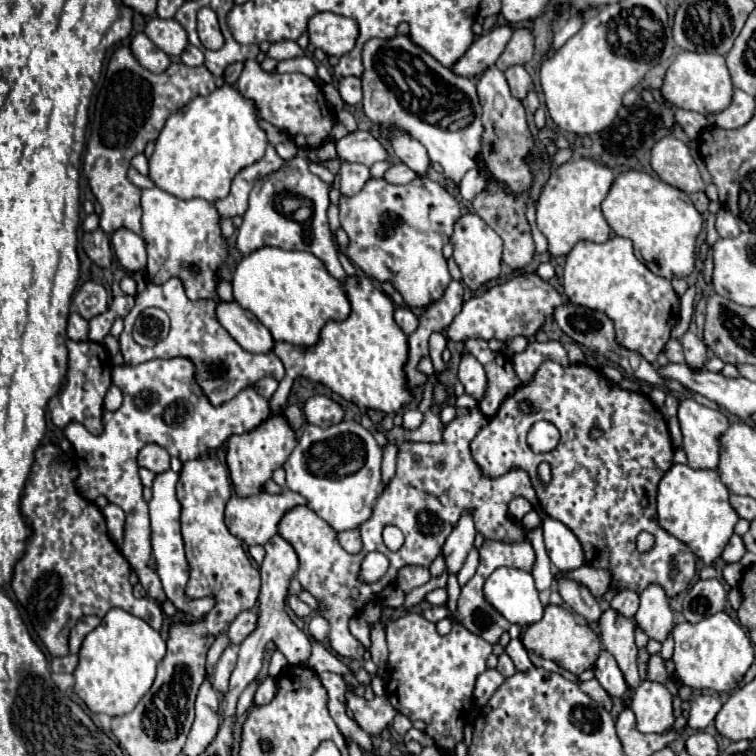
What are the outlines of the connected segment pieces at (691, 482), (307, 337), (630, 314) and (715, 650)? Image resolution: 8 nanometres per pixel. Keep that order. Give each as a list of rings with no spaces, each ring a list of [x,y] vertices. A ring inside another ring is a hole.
[[[674,463],[666,475],[662,477],[660,485],[658,485],[658,521],[660,525],[674,535],[676,539],[680,539],[682,543],[686,543],[690,547],[690,551],[702,559],[706,565],[712,565],[714,559],[720,557],[720,553],[724,551],[726,543],[730,541],[732,533],[734,533],[734,525],[738,523],[738,515],[736,511],[730,507],[728,503],[728,489],[724,487],[724,483],[720,483],[718,471],[710,471],[710,469],[692,469],[688,465],[680,465]]]
[[[262,247],[238,263],[232,287],[234,299],[256,315],[256,319],[272,333],[274,341],[292,345],[316,345],[320,341],[320,331],[328,321],[344,321],[352,313],[342,283],[328,275],[324,263],[306,251]]]
[[[612,237],[606,243],[576,243],[566,255],[562,285],[572,303],[604,311],[614,321],[618,343],[630,351],[638,351],[650,363],[664,349],[680,317],[680,299],[670,281],[648,271],[636,259],[632,241],[624,237]]]
[[[716,613],[698,623],[678,623],[672,629],[674,637],[674,665],[682,683],[692,689],[710,689],[716,693],[730,693],[738,687],[744,673],[754,663],[754,645],[746,629],[728,613]]]

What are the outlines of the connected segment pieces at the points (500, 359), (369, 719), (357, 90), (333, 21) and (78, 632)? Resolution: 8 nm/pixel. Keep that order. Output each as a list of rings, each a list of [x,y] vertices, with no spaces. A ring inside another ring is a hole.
[[[482,339],[466,340],[462,354],[464,353],[472,353],[486,369],[488,387],[479,403],[484,403],[484,415],[492,417],[498,411],[502,399],[508,397],[512,391],[516,391],[516,387],[520,387],[522,381],[514,373],[512,361],[502,353],[490,351],[488,343]]]
[[[346,683],[346,705],[354,713],[354,721],[370,735],[378,735],[382,729],[386,729],[394,715],[396,709],[388,703],[386,697],[374,697],[370,703],[364,697],[354,695],[354,685]]]
[[[344,77],[338,85],[338,91],[346,105],[358,105],[362,101],[362,83],[358,77]]]
[[[318,13],[308,23],[310,43],[328,55],[342,57],[356,45],[358,23],[336,13]]]
[[[90,615],[90,617],[84,617],[84,619],[80,619],[80,621],[76,623],[76,627],[74,627],[72,633],[70,633],[70,653],[72,653],[72,655],[78,655],[84,637],[86,637],[92,629],[96,629],[96,627],[100,625],[100,621],[102,621],[100,617]]]

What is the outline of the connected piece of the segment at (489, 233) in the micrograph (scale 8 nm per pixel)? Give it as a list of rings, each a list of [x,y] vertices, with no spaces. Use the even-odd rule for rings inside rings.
[[[468,213],[462,215],[454,225],[454,235],[450,239],[454,243],[454,261],[462,271],[462,283],[468,285],[472,291],[480,289],[488,281],[500,277],[500,263],[502,263],[502,239],[492,231],[478,215]]]

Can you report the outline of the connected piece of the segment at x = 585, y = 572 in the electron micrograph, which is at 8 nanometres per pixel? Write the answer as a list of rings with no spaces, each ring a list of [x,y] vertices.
[[[588,565],[574,569],[574,571],[568,571],[568,573],[558,573],[558,575],[568,575],[570,579],[586,585],[596,599],[600,599],[612,585],[612,573],[610,571],[588,567]]]

